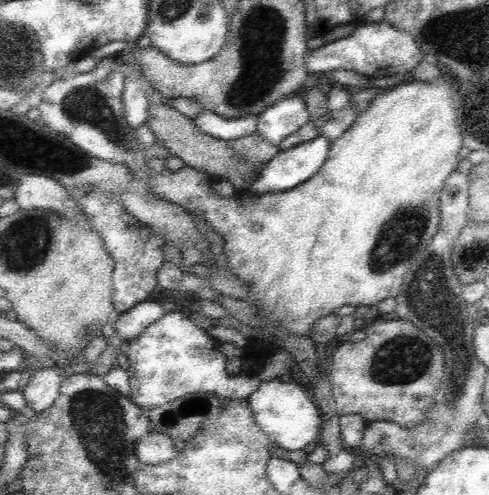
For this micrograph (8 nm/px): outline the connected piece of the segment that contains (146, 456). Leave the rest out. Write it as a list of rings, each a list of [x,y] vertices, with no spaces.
[[[151,429],[136,442],[135,453],[142,464],[160,464],[174,458],[180,446],[168,434]]]

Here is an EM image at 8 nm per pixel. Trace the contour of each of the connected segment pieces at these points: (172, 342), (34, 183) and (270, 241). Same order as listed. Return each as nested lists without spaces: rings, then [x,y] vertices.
[[[168,312],[162,314],[156,322],[153,322],[146,328],[146,330],[142,333],[140,333],[136,338],[133,338],[131,341],[129,341],[129,348],[128,350],[128,363],[130,363],[130,367],[127,369],[127,374],[129,377],[129,384],[130,384],[130,395],[129,399],[136,405],[138,405],[140,408],[146,409],[149,411],[150,409],[154,408],[155,406],[160,406],[164,404],[164,402],[172,402],[174,400],[177,400],[178,398],[184,397],[186,394],[191,393],[208,393],[208,394],[214,394],[216,397],[219,397],[221,400],[224,398],[228,398],[230,400],[244,400],[247,399],[250,394],[253,394],[255,390],[258,390],[260,387],[260,381],[257,379],[256,376],[250,377],[250,376],[233,376],[230,375],[227,372],[227,356],[224,355],[221,352],[220,344],[222,344],[223,341],[220,341],[218,339],[211,338],[210,335],[208,335],[207,331],[203,328],[200,328],[196,326],[190,320],[188,315],[185,315],[184,312]]]
[[[26,174],[20,178],[15,200],[22,210],[44,209],[66,218],[82,213],[78,201],[70,195],[70,188],[50,176],[40,174]]]
[[[440,77],[435,83],[426,83],[414,79],[413,82],[403,82],[394,87],[392,90],[382,90],[369,102],[368,108],[358,114],[352,126],[344,134],[331,141],[330,148],[327,152],[327,158],[321,169],[309,178],[306,182],[301,182],[296,188],[274,193],[264,193],[252,196],[233,196],[222,197],[210,188],[212,182],[207,172],[200,172],[191,166],[184,166],[176,172],[164,168],[163,171],[151,174],[148,165],[142,165],[140,168],[129,168],[134,181],[146,181],[148,189],[154,193],[154,196],[163,198],[179,204],[198,219],[197,215],[224,238],[224,255],[222,265],[232,271],[242,283],[250,287],[250,297],[252,305],[258,307],[258,313],[268,319],[270,325],[276,325],[284,333],[302,335],[312,338],[314,324],[319,318],[332,314],[341,306],[372,306],[378,304],[386,298],[395,297],[400,292],[405,274],[410,264],[414,262],[426,250],[428,244],[438,232],[439,222],[441,220],[440,194],[444,182],[450,173],[457,170],[460,162],[459,150],[462,148],[462,133],[456,123],[456,110],[454,110],[454,101],[452,101],[452,87],[450,82]]]

